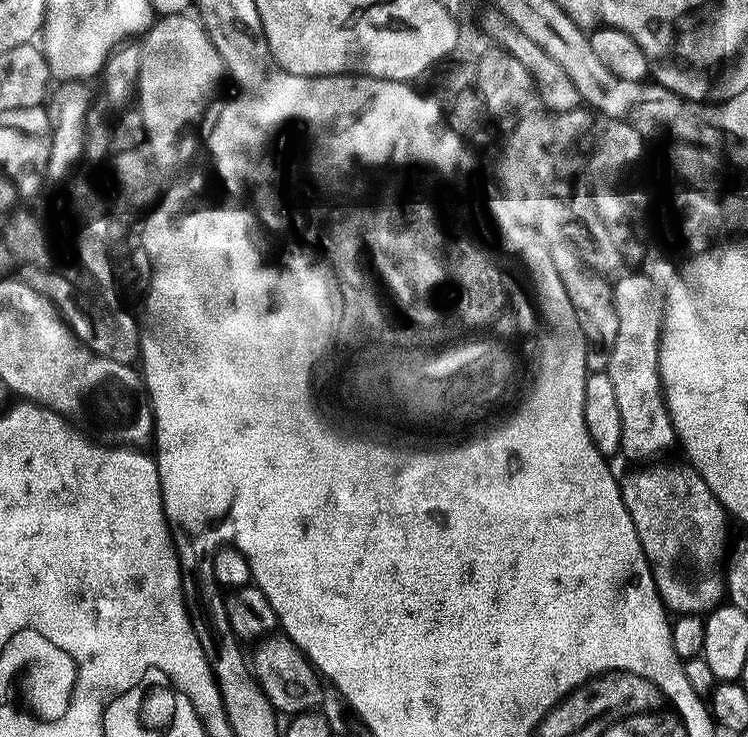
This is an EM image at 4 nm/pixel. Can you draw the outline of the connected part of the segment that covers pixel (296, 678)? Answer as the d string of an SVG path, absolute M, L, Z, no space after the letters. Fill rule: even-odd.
M269 634L261 636L250 648L250 667L252 675L262 686L266 698L276 707L277 713L295 714L297 712L311 712L323 698L324 692L320 689L321 677L312 666L311 660L300 651L294 641L283 634Z

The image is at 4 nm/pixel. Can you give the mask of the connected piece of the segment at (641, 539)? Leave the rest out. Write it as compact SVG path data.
M687 463L652 464L649 468L640 468L619 481L620 497L634 522L638 542L648 559L652 577L660 600L669 613L681 616L707 614L717 607L726 596L726 572L720 563L724 560L724 551L729 551L728 523L730 517L724 511L718 498L706 486L704 479L696 469Z

